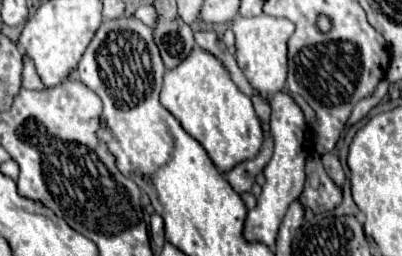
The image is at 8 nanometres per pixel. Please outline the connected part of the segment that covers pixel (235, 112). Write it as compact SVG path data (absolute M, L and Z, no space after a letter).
M194 47L190 55L164 75L160 103L180 121L180 125L206 149L214 165L226 173L234 165L258 155L262 145L262 129L254 105L244 95L216 55Z

